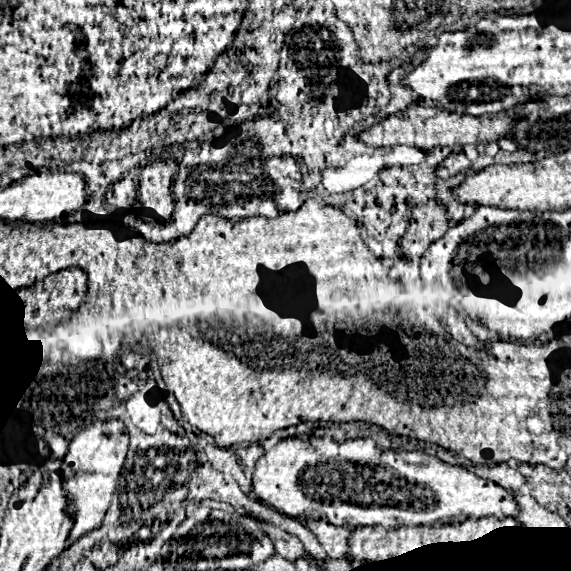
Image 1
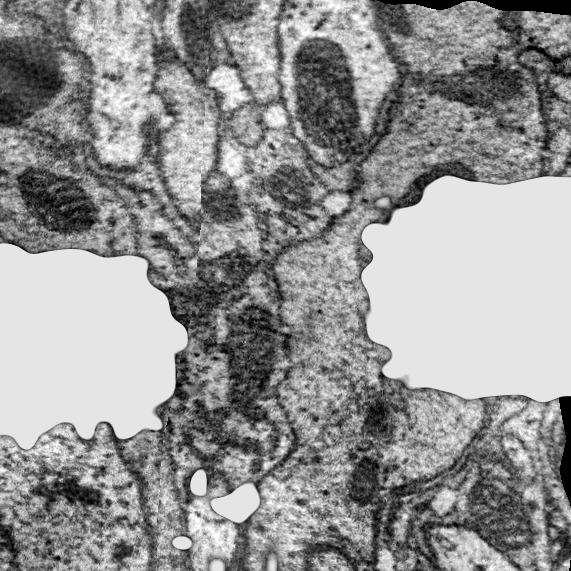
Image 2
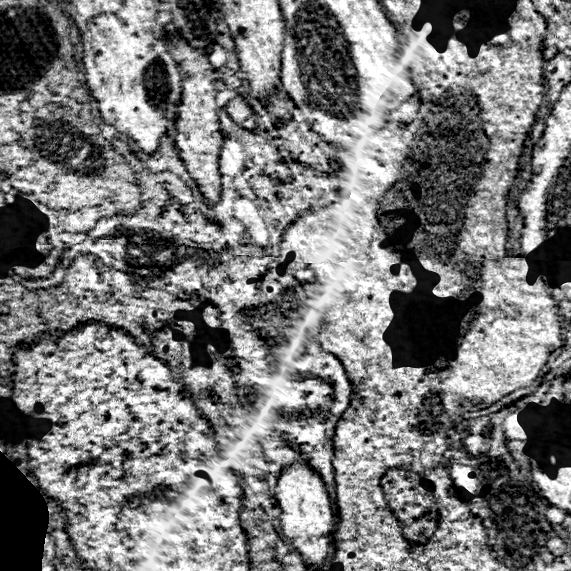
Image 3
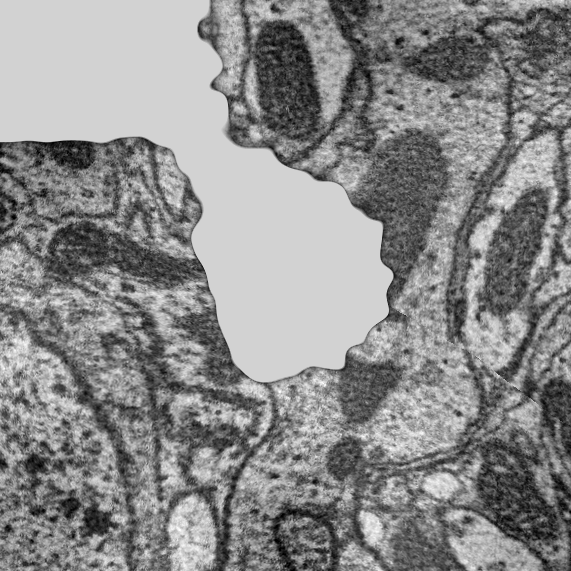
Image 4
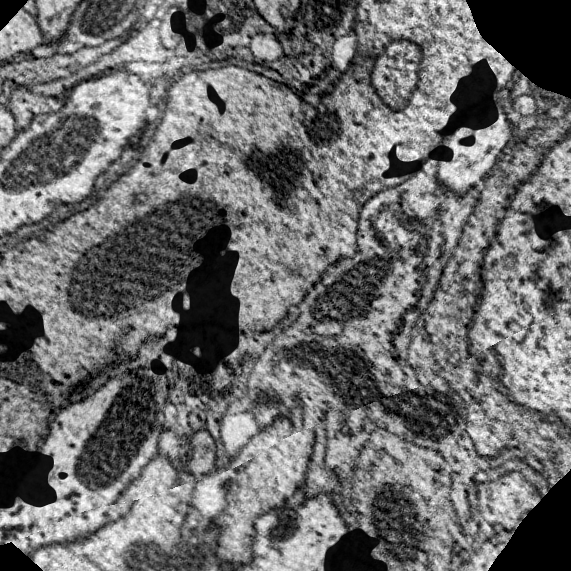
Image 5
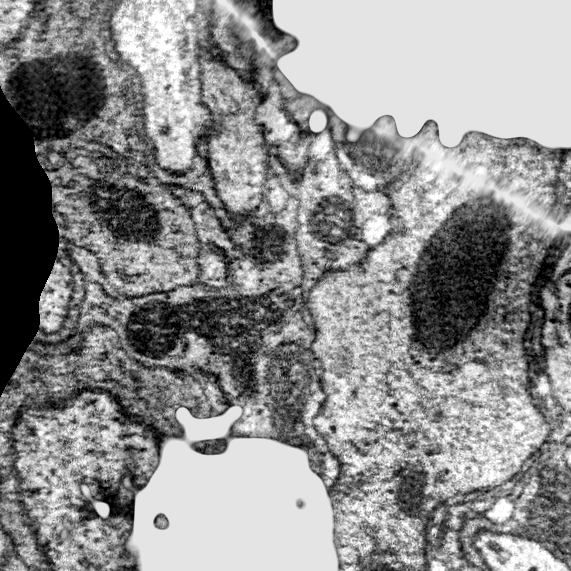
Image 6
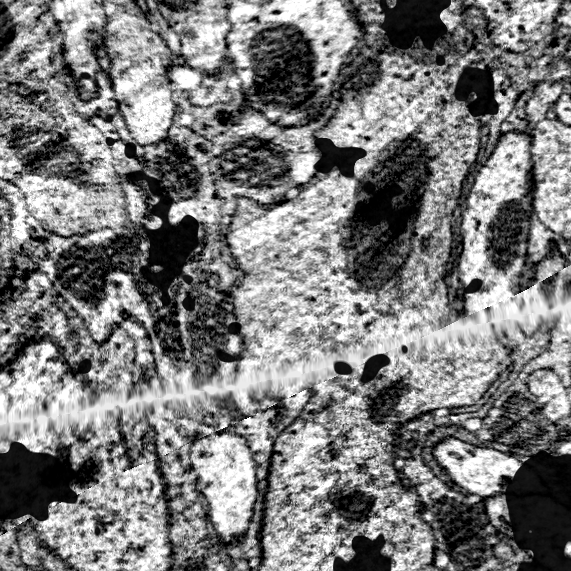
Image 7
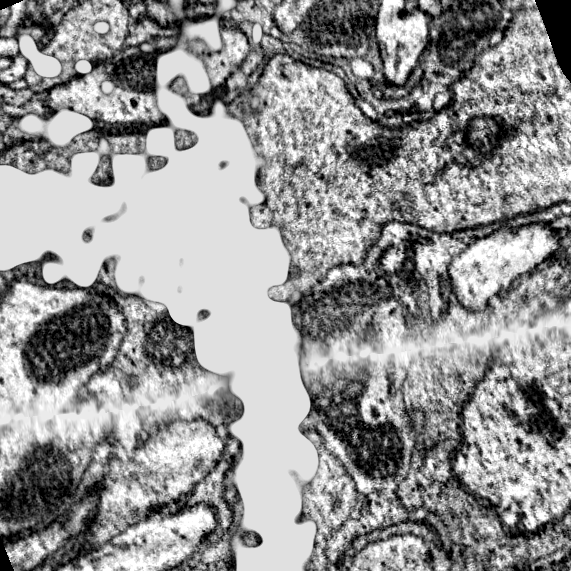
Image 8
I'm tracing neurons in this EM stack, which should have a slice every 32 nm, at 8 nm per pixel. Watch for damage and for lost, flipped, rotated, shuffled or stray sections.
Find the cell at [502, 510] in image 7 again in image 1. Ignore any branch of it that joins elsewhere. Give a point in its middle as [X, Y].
[34, 533]

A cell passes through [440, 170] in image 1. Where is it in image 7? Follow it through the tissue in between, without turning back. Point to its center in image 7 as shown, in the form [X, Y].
[207, 95]

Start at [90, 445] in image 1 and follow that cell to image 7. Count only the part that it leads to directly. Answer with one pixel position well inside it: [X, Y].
[484, 471]

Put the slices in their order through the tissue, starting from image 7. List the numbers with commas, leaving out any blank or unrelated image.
7, 8, 6, 2, 5, 4, 3, 1

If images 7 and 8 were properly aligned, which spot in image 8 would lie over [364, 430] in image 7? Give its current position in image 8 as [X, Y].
[406, 160]

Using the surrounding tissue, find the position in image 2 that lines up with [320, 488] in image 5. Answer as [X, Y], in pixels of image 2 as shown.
[142, 178]

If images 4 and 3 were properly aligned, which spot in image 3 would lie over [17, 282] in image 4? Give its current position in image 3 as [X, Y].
[102, 299]

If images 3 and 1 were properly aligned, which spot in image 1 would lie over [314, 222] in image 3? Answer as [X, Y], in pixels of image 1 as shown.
[352, 234]

